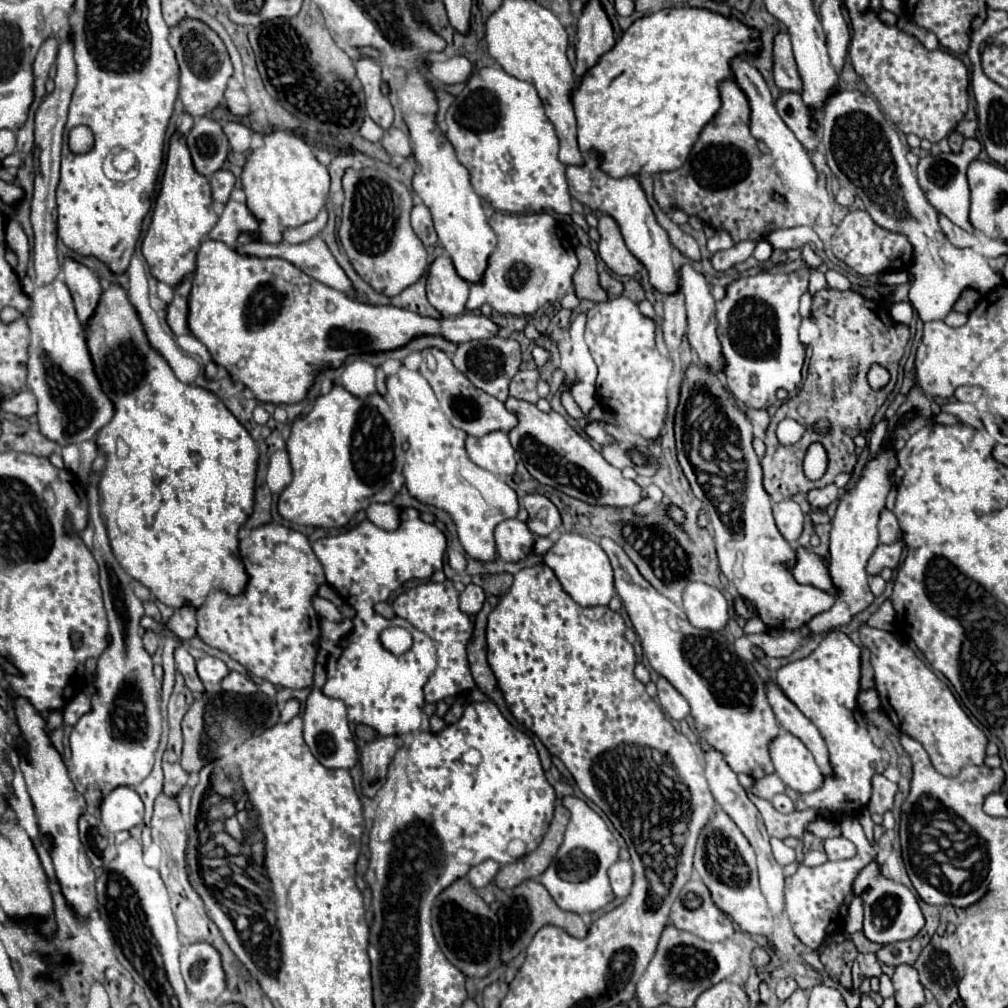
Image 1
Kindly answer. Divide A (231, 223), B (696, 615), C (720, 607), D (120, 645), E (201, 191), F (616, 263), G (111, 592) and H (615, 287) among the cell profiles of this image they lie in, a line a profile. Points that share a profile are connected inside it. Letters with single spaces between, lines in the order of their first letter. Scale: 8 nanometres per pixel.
A
B C
D G
E
F
H

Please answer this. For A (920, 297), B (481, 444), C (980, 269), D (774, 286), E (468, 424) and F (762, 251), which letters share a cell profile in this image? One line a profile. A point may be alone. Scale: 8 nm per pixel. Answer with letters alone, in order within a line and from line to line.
A C
B
D
E
F

